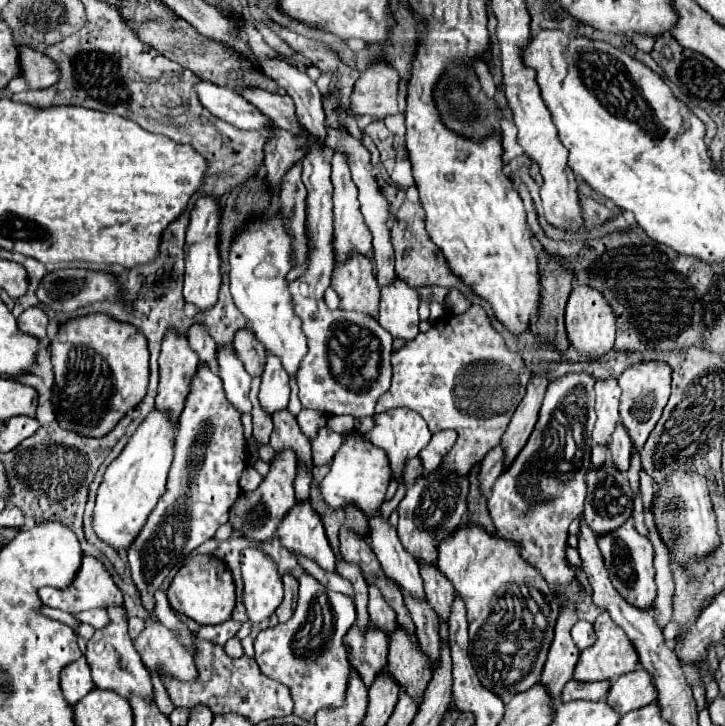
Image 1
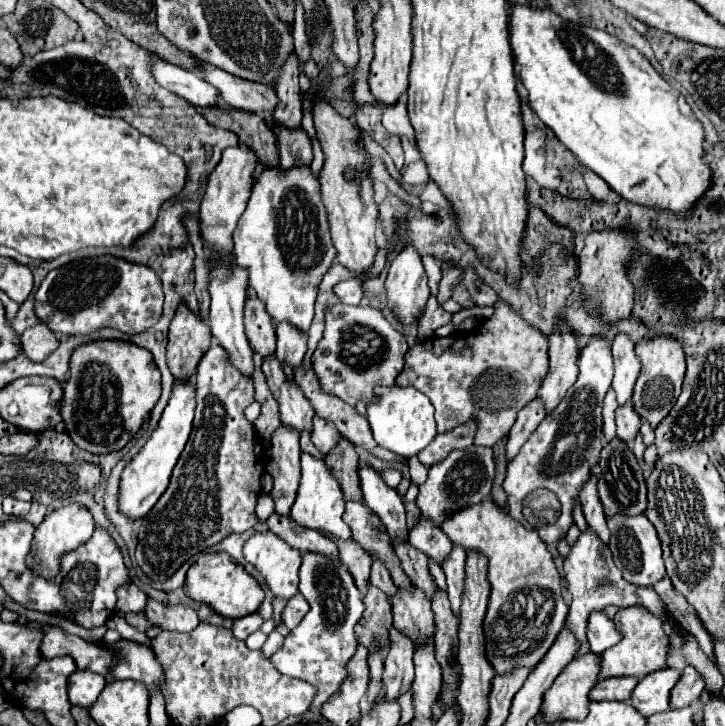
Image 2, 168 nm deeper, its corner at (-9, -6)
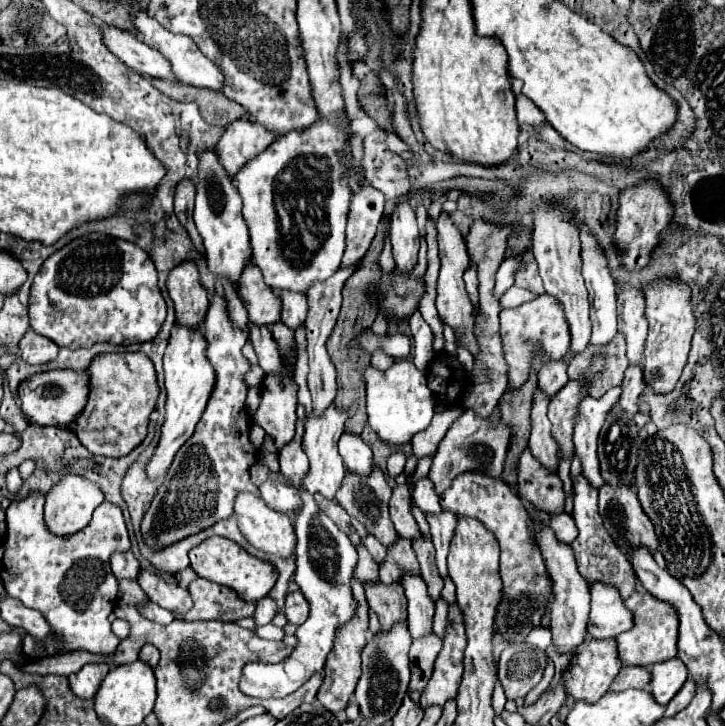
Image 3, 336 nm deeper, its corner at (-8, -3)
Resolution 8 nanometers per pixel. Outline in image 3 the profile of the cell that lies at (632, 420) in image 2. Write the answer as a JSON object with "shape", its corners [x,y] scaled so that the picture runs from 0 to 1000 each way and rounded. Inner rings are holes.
{"shape":[[[866,503],[863,508],[863,519],[858,525],[858,547],[855,547],[855,558],[872,572],[880,566],[880,547],[888,536],[888,514],[886,514],[886,503]]]}

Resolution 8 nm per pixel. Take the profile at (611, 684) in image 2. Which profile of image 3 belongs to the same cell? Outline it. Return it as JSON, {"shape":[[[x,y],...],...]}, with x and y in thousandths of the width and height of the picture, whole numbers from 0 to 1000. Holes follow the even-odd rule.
{"shape":[[[861,919],[850,938],[844,941],[847,952],[861,952],[861,949],[894,949],[897,944],[897,921],[891,919]]]}

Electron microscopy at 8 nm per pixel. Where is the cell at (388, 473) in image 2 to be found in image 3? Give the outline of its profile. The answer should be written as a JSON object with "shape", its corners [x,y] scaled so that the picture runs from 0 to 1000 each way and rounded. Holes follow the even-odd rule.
{"shape":[[[546,621],[538,627],[538,657],[546,657],[549,652],[557,649],[557,638],[560,638],[560,627],[557,621]]]}

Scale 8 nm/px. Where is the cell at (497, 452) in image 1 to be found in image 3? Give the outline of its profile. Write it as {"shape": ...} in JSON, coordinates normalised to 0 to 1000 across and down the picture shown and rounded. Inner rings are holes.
{"shape":[[[775,494],[756,497],[753,503],[748,503],[748,508],[742,511],[742,533],[756,544],[770,541],[770,536],[775,536],[783,525],[781,506],[783,503]]]}

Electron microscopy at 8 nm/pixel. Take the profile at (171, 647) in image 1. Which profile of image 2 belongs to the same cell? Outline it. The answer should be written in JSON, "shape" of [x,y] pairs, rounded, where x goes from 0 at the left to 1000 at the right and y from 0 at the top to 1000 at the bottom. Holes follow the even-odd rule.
{"shape":[[[214,826],[203,829],[200,848],[208,857],[208,862],[217,862],[230,871],[266,871],[274,860],[274,851],[266,837],[225,835]]]}

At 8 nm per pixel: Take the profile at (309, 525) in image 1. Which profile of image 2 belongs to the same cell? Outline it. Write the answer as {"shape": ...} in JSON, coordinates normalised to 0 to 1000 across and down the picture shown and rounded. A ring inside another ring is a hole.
{"shape":[[[415,625],[415,642],[418,642],[418,653],[415,653],[415,667],[410,675],[410,689],[401,700],[401,713],[410,725],[434,730],[434,733],[451,733],[459,741],[468,744],[484,744],[484,730],[479,727],[479,722],[473,719],[473,705],[476,705],[476,694],[473,694],[473,680],[470,672],[465,667],[465,661],[457,656],[454,645],[448,642],[446,634],[437,634],[426,625]]]}

